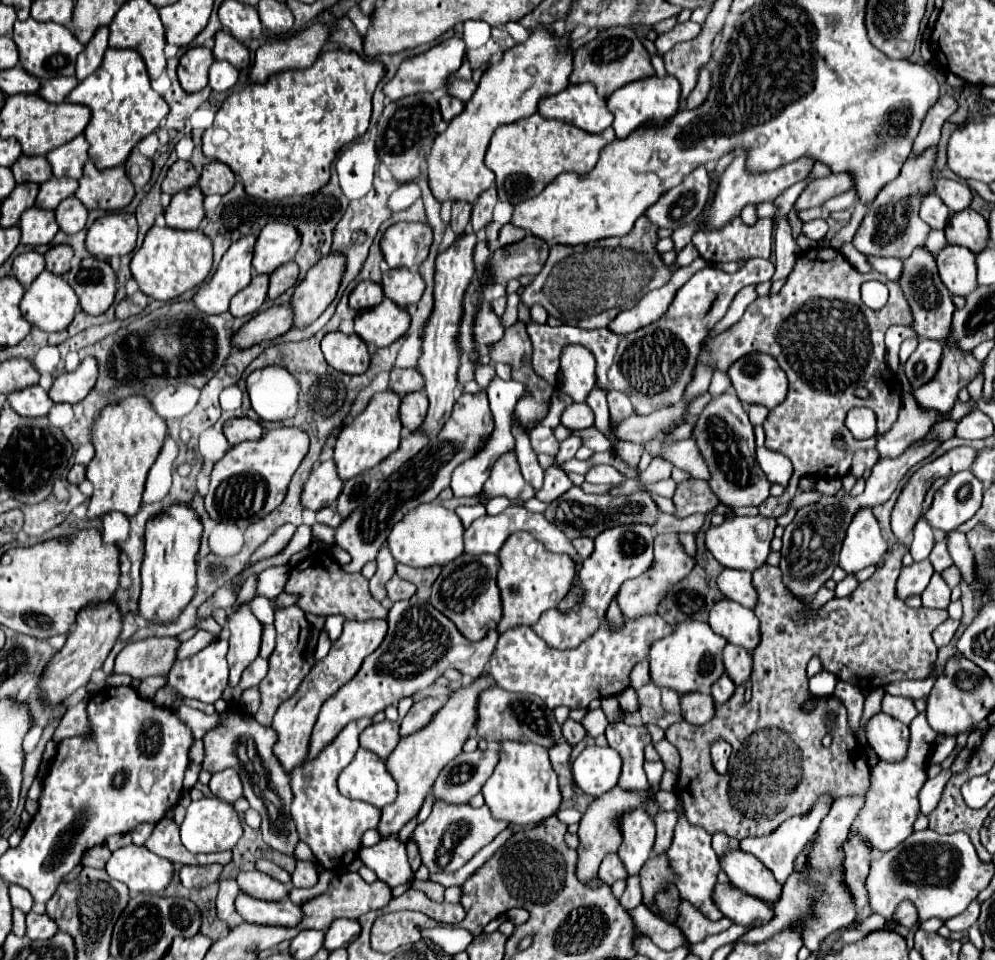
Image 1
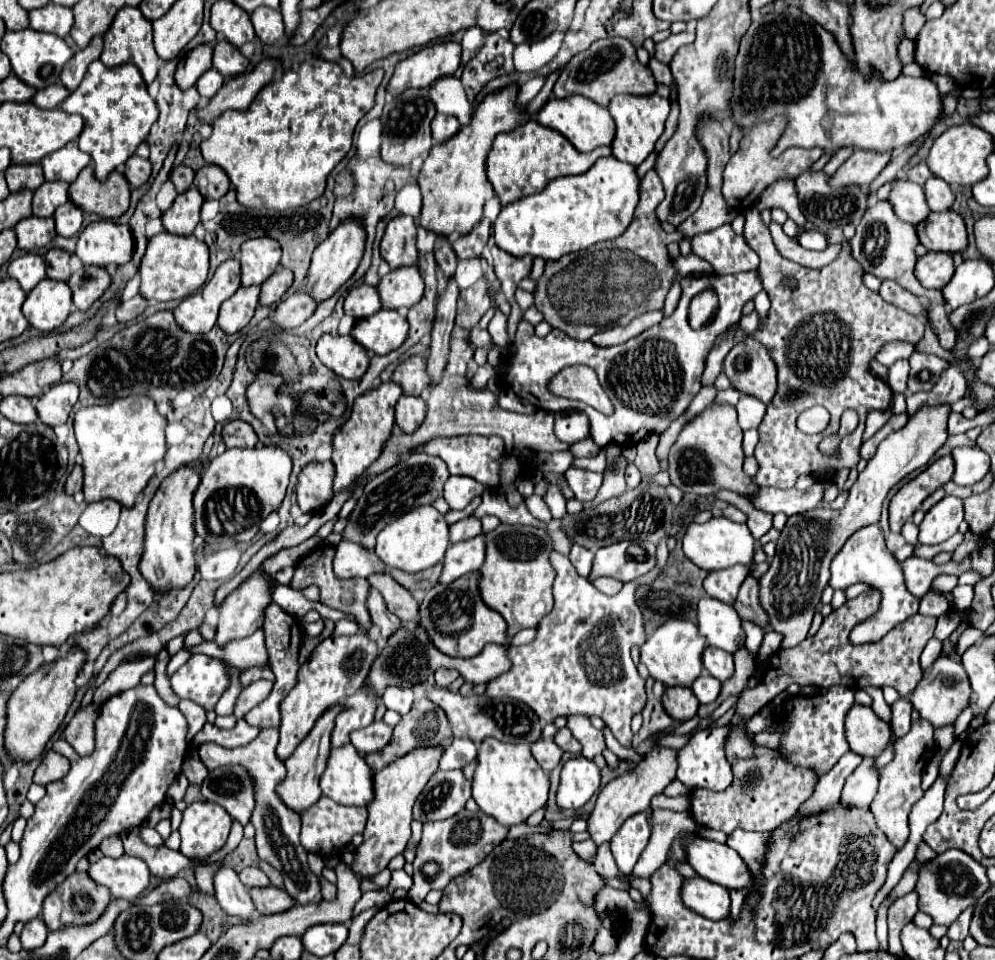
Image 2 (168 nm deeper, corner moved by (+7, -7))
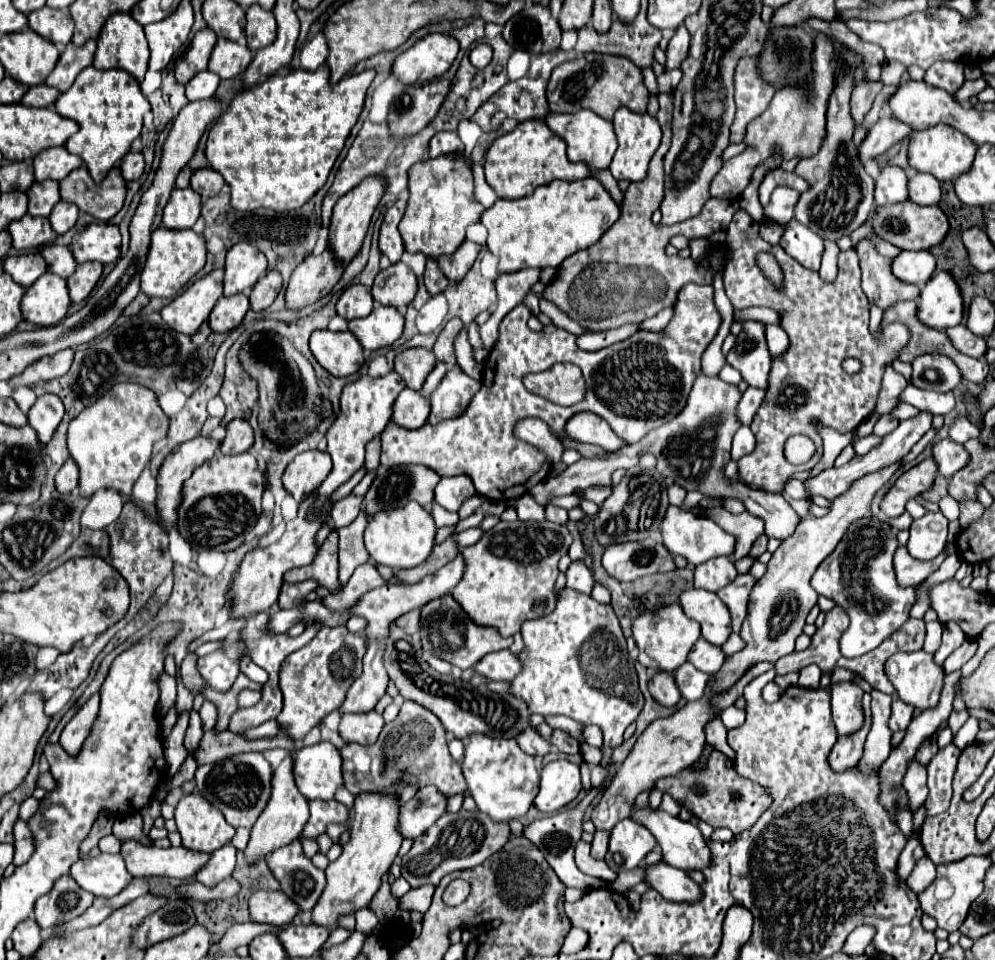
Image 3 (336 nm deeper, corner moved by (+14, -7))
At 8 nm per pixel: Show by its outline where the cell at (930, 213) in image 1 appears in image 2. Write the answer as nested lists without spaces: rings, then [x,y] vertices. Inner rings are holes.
[[[898,181],[890,193],[890,201],[896,209],[896,215],[916,227],[924,223],[932,213],[928,209],[924,189],[912,181]]]

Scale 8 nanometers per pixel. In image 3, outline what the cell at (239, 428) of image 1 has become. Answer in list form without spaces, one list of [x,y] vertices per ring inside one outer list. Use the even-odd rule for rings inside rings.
[[[245,419],[231,421],[227,425],[227,437],[221,443],[221,451],[225,455],[239,455],[239,453],[249,451],[251,445],[253,445],[253,429],[249,421]]]

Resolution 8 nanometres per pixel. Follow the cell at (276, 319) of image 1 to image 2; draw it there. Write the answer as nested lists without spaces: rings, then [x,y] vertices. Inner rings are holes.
[[[298,291],[294,295],[284,297],[278,307],[272,313],[272,321],[276,327],[290,331],[298,325],[302,325],[316,309],[316,303],[312,301],[312,297],[308,297],[304,291]]]

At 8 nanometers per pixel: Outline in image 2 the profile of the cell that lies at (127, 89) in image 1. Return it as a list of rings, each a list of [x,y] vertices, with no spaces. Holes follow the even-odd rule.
[[[94,61],[88,67],[80,87],[66,97],[62,109],[82,115],[84,129],[78,137],[78,147],[92,157],[94,175],[100,181],[104,181],[110,171],[114,171],[118,165],[124,165],[126,159],[134,155],[136,147],[148,137],[148,131],[158,117],[156,103],[148,95],[140,71],[136,65],[128,63],[106,67],[102,61]]]

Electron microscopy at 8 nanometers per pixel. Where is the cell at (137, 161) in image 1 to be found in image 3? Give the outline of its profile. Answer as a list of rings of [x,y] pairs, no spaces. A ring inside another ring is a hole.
[[[129,151],[123,159],[121,159],[121,173],[125,177],[125,181],[133,181],[133,179],[139,179],[141,173],[143,173],[143,155],[141,153],[135,153],[135,151]]]

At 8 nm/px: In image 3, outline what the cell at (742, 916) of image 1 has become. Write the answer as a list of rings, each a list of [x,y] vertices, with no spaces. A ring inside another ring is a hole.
[[[665,861],[655,865],[645,865],[643,881],[669,901],[691,903],[691,901],[697,901],[697,897],[701,897],[699,885],[685,871],[675,869]]]

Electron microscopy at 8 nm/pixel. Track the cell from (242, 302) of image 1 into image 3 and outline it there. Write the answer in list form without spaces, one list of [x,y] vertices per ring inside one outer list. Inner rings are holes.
[[[241,293],[233,297],[221,297],[209,315],[209,327],[215,333],[227,333],[243,321],[247,311],[249,311],[247,295]]]

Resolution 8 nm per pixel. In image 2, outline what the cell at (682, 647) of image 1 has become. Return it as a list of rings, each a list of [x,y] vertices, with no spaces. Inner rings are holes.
[[[666,621],[642,645],[640,661],[646,665],[652,679],[664,683],[666,687],[676,687],[676,685],[690,687],[704,671],[702,665],[704,649],[706,649],[706,641],[704,637],[700,637],[698,627],[692,621]]]

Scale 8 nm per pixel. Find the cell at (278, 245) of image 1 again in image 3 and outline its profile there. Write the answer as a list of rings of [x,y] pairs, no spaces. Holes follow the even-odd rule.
[[[237,243],[227,251],[225,259],[225,277],[223,277],[223,295],[237,295],[251,289],[259,273],[267,269],[267,259],[259,249],[253,249],[249,243]]]

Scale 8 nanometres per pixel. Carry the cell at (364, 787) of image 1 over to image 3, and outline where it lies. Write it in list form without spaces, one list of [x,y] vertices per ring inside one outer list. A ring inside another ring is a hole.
[[[319,741],[311,747],[301,747],[291,753],[293,755],[293,777],[301,791],[301,795],[309,801],[313,799],[333,799],[335,791],[343,785],[343,773],[341,773],[341,755],[335,749],[335,745],[327,741]]]

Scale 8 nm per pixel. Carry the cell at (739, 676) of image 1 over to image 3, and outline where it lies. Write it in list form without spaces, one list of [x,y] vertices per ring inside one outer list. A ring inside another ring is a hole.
[[[699,639],[691,653],[689,653],[689,661],[699,669],[699,671],[705,671],[707,675],[709,673],[717,673],[717,669],[721,669],[723,661],[725,661],[725,655],[721,651],[721,647],[717,645],[711,645],[709,641],[705,639]]]

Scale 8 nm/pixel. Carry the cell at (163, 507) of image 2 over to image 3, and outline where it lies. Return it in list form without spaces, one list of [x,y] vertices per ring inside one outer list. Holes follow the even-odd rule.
[[[195,437],[177,445],[163,461],[157,475],[157,511],[161,515],[163,527],[167,531],[175,529],[177,505],[181,503],[181,485],[191,477],[197,465],[203,465],[205,459],[211,459],[219,441],[209,437]]]

